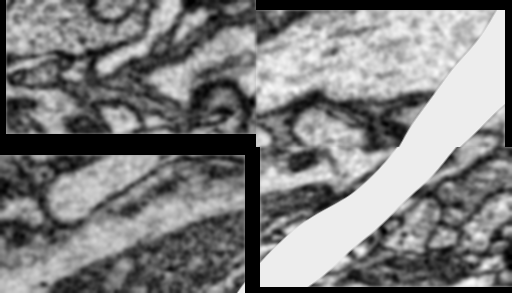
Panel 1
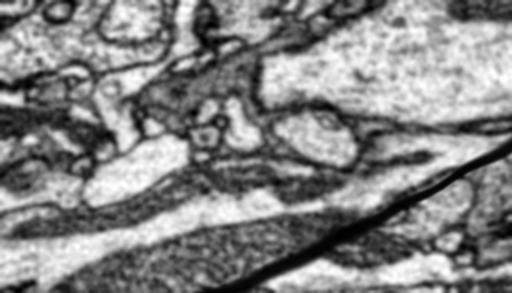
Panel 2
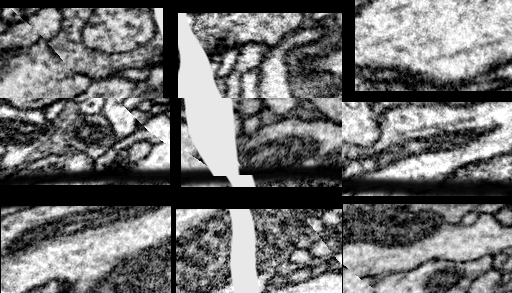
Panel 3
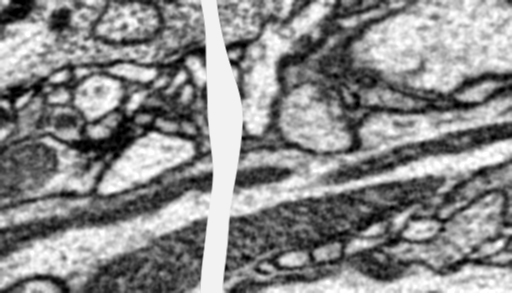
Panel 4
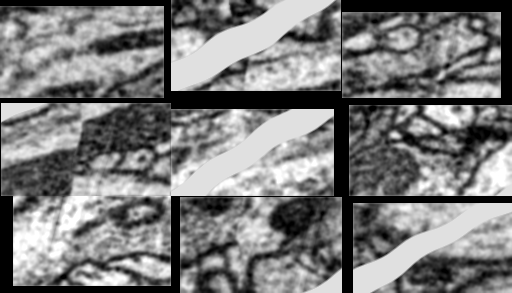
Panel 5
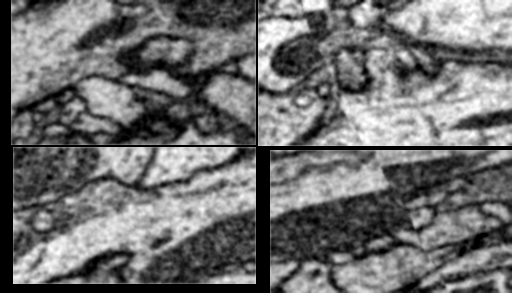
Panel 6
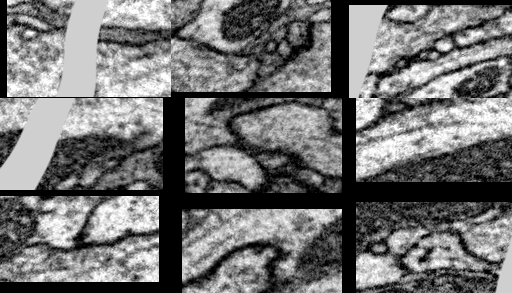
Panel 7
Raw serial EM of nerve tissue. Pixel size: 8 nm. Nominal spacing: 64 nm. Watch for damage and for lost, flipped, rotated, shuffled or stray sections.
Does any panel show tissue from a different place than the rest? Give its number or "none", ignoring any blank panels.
none

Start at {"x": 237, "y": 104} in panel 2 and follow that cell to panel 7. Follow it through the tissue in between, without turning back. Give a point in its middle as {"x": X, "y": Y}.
{"x": 236, "y": 12}

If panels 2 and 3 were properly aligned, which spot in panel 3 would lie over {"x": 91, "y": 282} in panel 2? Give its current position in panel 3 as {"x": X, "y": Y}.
{"x": 115, "y": 280}

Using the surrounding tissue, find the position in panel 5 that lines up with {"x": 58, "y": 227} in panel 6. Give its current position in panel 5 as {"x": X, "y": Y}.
{"x": 199, "y": 147}

